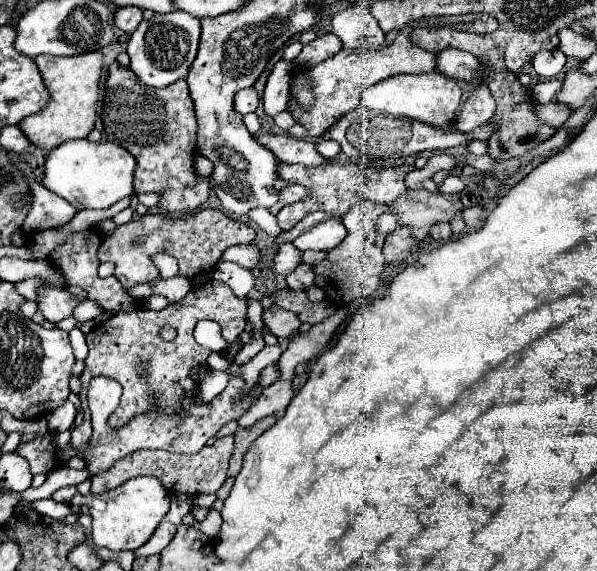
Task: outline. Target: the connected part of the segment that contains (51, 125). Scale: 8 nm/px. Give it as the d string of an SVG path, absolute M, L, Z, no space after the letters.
M101 51L81 53L73 57L55 57L55 55L37 55L35 63L39 73L49 89L49 103L35 115L19 121L19 129L23 129L25 137L31 145L39 149L55 149L63 141L83 139L91 133L95 125L95 107L99 97L99 79L101 79Z

